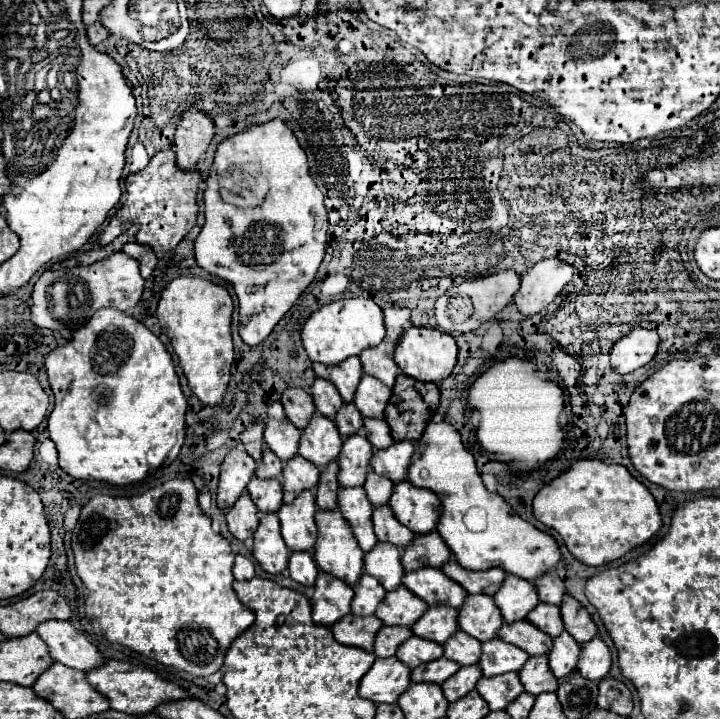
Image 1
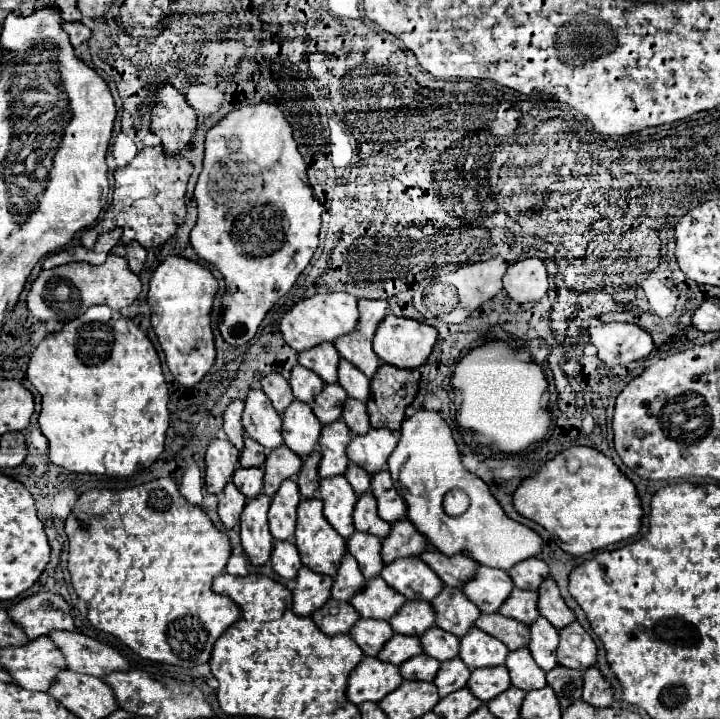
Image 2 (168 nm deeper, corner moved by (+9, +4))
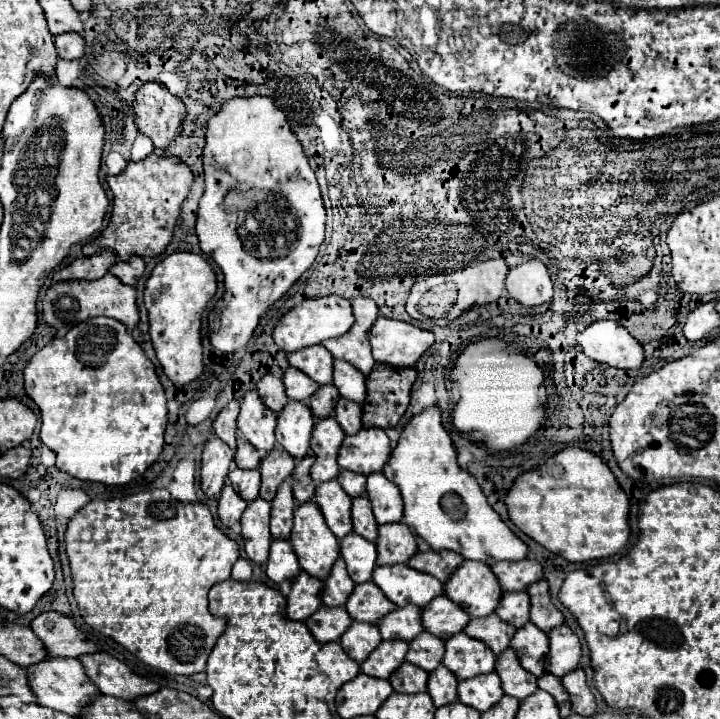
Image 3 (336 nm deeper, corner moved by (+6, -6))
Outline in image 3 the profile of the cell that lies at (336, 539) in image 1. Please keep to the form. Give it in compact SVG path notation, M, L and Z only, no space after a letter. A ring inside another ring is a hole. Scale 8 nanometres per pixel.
M316 502L300 504L294 510L294 526L290 544L298 556L298 564L310 576L324 580L338 560L338 540L324 522Z

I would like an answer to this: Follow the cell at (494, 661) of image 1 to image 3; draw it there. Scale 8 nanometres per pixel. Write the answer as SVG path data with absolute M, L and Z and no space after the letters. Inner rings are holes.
M458 632L450 636L446 642L446 652L442 658L442 664L454 672L460 680L488 674L494 670L496 656L486 648L486 644L466 636L464 632Z

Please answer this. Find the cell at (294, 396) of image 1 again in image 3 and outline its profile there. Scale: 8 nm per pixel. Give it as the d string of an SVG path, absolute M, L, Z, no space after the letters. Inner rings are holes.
M266 374L262 380L258 380L256 392L260 394L262 402L274 412L280 412L282 406L286 406L286 402L288 402L288 396L282 388L282 378L272 376L272 374Z

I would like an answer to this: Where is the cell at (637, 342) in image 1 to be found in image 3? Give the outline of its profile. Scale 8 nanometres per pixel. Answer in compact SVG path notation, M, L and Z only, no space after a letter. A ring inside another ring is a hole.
M596 320L578 332L576 344L582 352L602 364L632 370L644 362L642 346L616 320Z

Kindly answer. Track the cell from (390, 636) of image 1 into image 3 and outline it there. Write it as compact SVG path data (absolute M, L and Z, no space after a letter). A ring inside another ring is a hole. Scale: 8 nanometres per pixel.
M352 622L350 628L340 636L342 650L346 650L346 654L352 656L352 660L356 660L358 664L366 660L366 656L372 648L376 648L378 642L382 642L378 628L366 622Z

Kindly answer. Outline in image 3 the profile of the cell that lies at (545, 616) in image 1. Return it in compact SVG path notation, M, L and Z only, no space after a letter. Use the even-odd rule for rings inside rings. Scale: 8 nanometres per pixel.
M502 592L502 600L496 606L496 614L504 622L522 628L522 624L530 620L528 612L530 612L530 598L526 596L526 592Z

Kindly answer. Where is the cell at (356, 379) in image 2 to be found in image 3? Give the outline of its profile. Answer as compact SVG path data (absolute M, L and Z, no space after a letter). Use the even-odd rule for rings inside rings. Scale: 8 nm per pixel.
M334 360L334 384L342 398L364 404L366 376L362 376L362 372L358 372L358 368L354 368L350 362Z

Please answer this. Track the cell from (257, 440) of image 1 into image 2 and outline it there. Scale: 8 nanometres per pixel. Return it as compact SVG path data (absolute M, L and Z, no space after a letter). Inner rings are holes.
M235 400L229 404L229 408L223 414L223 430L237 450L243 450L243 422L241 422L243 410L245 410L245 402Z

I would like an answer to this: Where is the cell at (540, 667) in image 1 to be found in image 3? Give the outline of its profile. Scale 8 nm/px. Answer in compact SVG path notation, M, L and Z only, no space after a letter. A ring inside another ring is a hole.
M506 648L502 654L498 654L494 670L502 680L504 694L508 694L508 696L524 700L526 696L530 696L530 694L534 694L538 690L536 678L530 676L530 672L526 672L518 664L518 658L514 656L512 648Z

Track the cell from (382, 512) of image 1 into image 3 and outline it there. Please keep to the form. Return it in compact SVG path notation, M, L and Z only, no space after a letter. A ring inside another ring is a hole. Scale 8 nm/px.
M364 494L352 498L352 526L354 526L354 532L358 532L370 542L378 538L378 530L376 530L378 522L374 520L370 500Z

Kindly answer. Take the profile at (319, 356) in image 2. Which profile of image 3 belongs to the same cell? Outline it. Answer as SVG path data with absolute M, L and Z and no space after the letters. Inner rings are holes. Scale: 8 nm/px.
M306 346L294 352L286 354L288 362L308 374L318 384L330 384L332 382L332 362L334 358L330 352L322 346Z

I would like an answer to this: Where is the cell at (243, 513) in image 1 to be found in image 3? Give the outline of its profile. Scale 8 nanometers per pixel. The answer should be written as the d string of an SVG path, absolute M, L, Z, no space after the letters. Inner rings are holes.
M226 484L220 492L220 498L218 498L218 516L220 516L220 522L224 526L232 526L240 520L242 512L246 508L246 502L234 492L234 488L230 484Z

